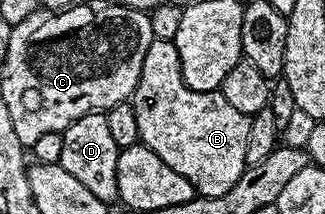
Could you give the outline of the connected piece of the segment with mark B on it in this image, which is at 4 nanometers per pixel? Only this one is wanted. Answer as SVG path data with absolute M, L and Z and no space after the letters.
M153 40L150 50L146 50L142 74L130 103L134 118L138 118L139 143L154 150L170 170L178 170L199 195L226 194L242 178L248 167L246 142L251 119L242 110L234 110L220 91L199 92L186 86L173 41Z

